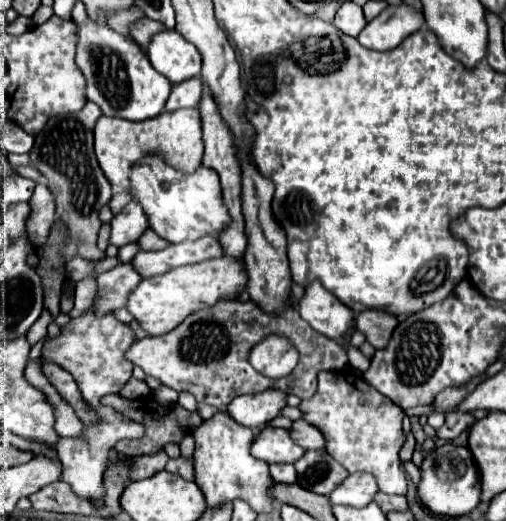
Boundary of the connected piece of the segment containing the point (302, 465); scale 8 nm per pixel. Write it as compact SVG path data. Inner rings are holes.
M307 450L301 460L295 462L295 470L299 486L315 494L329 494L347 478L347 470L325 450Z

